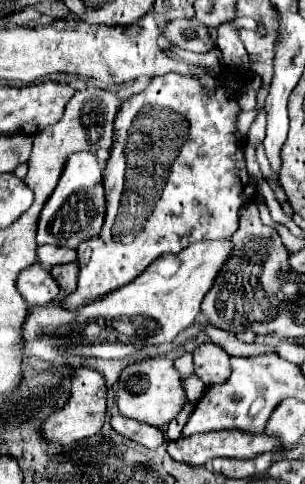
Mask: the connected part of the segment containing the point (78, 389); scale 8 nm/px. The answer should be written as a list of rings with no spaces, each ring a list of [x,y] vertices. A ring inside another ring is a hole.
[[[80,368],[76,370],[74,382],[72,382],[72,392],[66,402],[66,406],[58,412],[54,412],[46,424],[42,426],[42,432],[46,440],[52,440],[56,444],[70,444],[80,438],[88,438],[100,432],[106,416],[106,382],[102,374],[98,374],[92,368]]]

